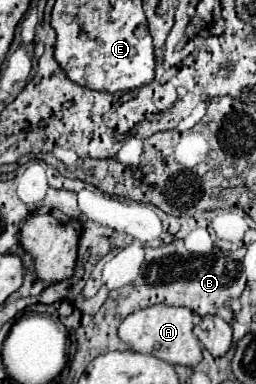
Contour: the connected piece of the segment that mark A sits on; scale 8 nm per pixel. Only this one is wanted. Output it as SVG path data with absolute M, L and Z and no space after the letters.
M154 304L150 308L138 310L130 314L118 328L118 336L132 350L142 354L152 354L164 362L180 364L180 366L196 366L202 360L200 340L192 332L194 328L194 312L190 308L176 308L168 304Z

